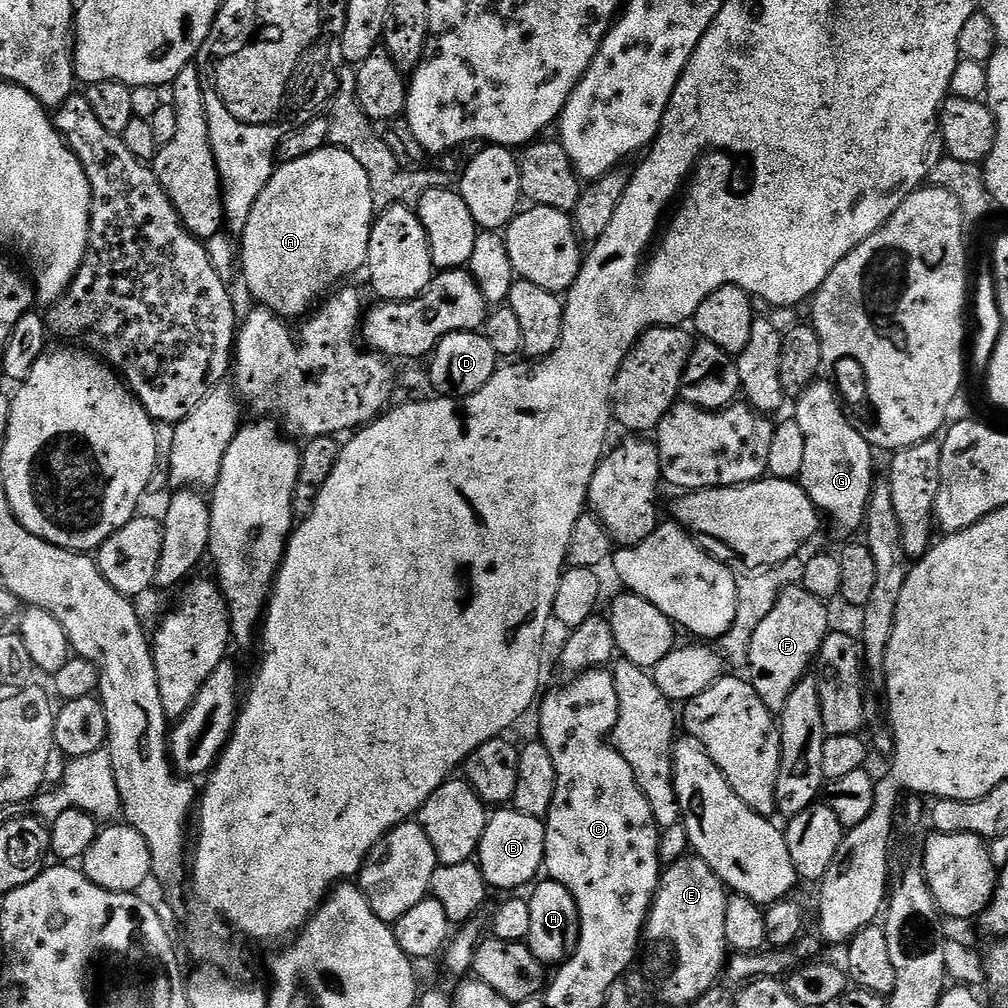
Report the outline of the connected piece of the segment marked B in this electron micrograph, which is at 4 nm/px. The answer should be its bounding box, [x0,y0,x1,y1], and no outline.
[475,806,545,894]

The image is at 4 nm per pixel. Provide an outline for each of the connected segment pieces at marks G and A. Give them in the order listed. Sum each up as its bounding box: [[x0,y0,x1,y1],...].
[[794,378,874,532],[242,146,377,318]]

